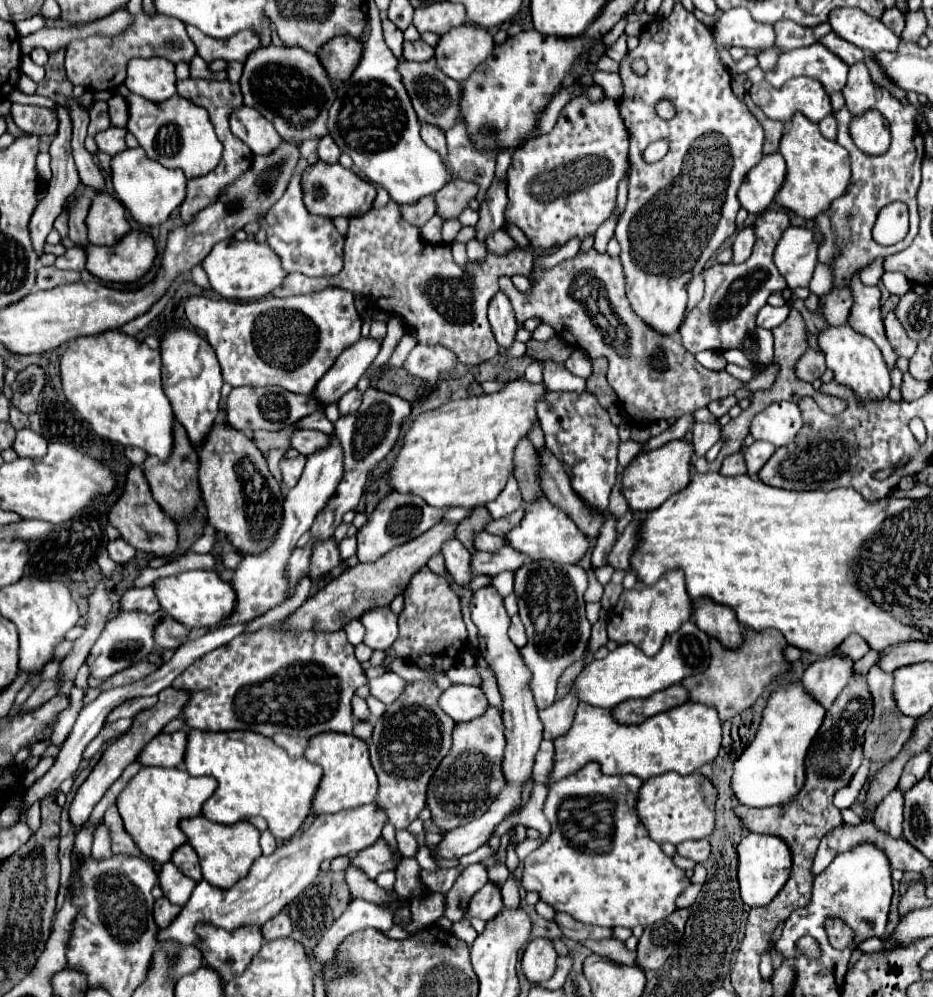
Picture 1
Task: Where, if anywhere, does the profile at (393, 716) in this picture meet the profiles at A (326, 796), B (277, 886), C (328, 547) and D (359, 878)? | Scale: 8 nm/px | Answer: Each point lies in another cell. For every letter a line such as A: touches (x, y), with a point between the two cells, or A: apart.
A: touches (374, 772)
B: touches (382, 811)
C: apart
D: apart

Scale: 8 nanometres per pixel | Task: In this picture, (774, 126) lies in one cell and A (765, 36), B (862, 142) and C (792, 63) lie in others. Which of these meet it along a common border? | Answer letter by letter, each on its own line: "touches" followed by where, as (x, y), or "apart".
A: apart
B: apart
C: apart

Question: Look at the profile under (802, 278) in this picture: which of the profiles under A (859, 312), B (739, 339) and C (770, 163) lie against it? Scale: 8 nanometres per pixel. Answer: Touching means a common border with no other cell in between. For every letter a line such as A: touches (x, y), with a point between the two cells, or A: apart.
A: apart
B: touches (774, 260)
C: apart

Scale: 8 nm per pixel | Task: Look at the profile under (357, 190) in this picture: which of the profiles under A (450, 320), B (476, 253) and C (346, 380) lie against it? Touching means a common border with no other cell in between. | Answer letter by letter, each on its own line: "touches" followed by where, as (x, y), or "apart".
A: touches (361, 213)
B: apart
C: apart

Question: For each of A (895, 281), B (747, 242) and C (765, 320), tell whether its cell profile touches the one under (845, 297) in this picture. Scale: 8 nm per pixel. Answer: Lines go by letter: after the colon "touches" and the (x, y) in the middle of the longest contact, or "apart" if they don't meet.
A: apart
B: apart
C: apart

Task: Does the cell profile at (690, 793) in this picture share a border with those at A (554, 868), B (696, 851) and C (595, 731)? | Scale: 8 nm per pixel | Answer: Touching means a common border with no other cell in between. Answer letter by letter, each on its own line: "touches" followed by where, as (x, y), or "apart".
A: touches (640, 818)
B: touches (691, 840)
C: touches (669, 771)

